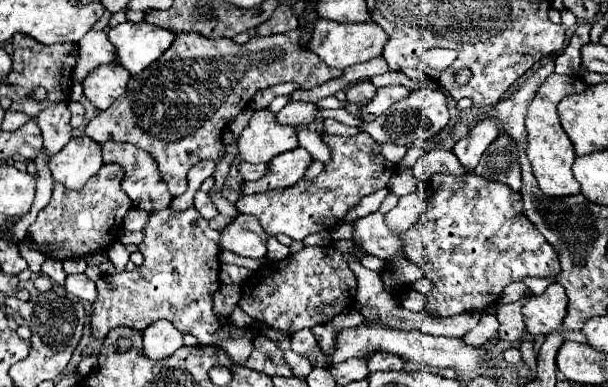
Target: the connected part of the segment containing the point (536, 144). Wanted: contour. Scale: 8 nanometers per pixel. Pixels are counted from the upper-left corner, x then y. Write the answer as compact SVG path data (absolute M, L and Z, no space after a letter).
M549 75L549 79L543 83L543 87L539 87L535 99L531 101L529 109L527 109L527 133L529 133L529 143L527 143L527 155L529 161L533 165L533 173L535 179L541 187L541 191L549 197L567 197L567 195L575 195L579 193L579 183L575 181L573 173L571 173L571 165L575 161L575 149L571 145L571 141L567 139L567 135L563 133L563 127L557 119L557 103L571 93L581 93L583 89L587 89L589 85L579 79L579 77L569 77L569 75Z

